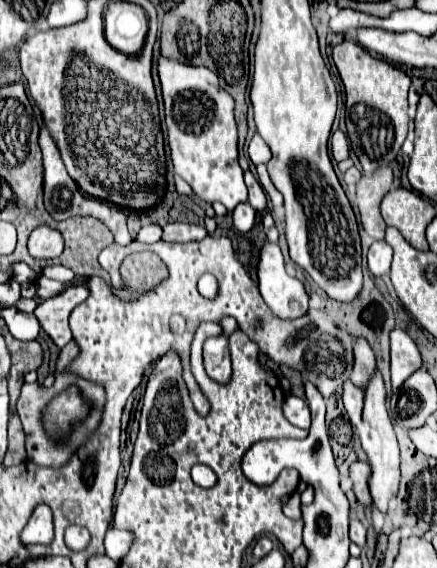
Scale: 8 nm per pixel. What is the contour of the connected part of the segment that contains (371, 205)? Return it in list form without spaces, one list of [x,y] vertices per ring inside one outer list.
[[[388,165],[380,167],[372,175],[364,175],[356,183],[356,203],[362,219],[364,231],[372,239],[384,239],[386,223],[380,215],[380,203],[392,187],[392,169]]]

